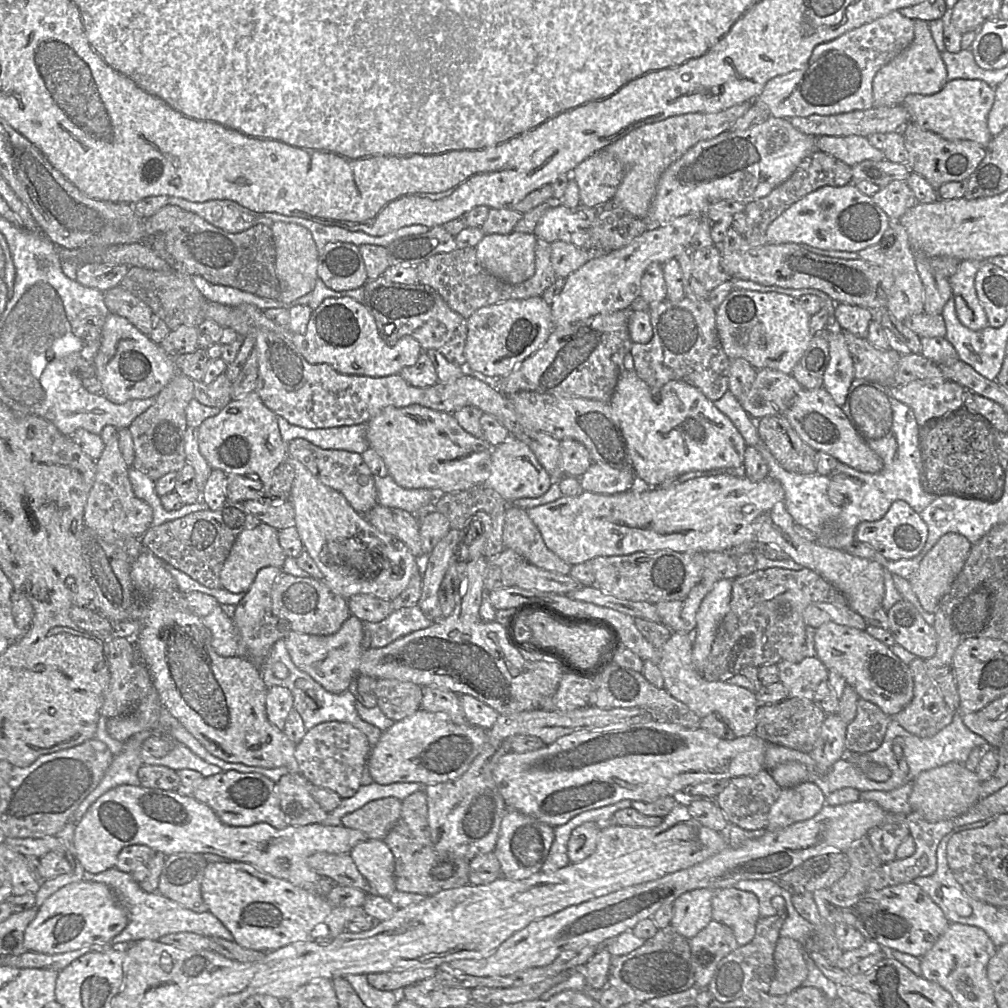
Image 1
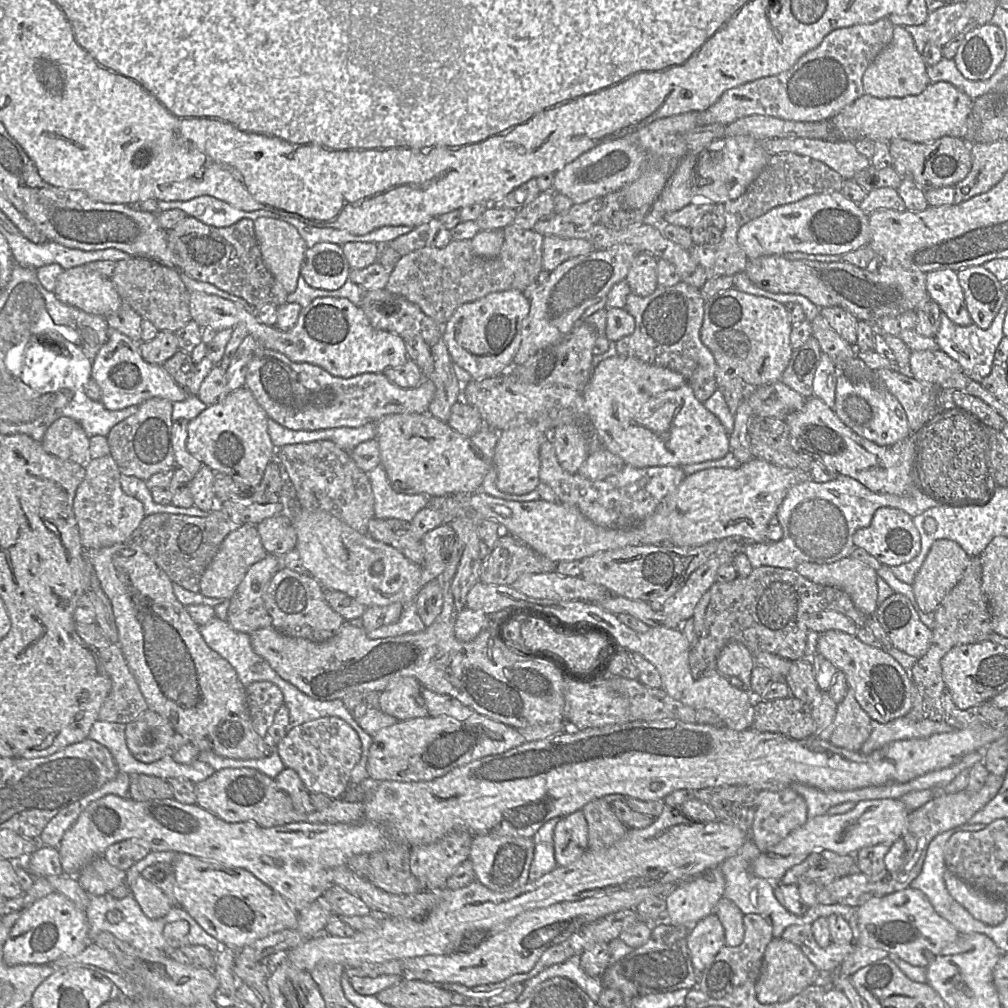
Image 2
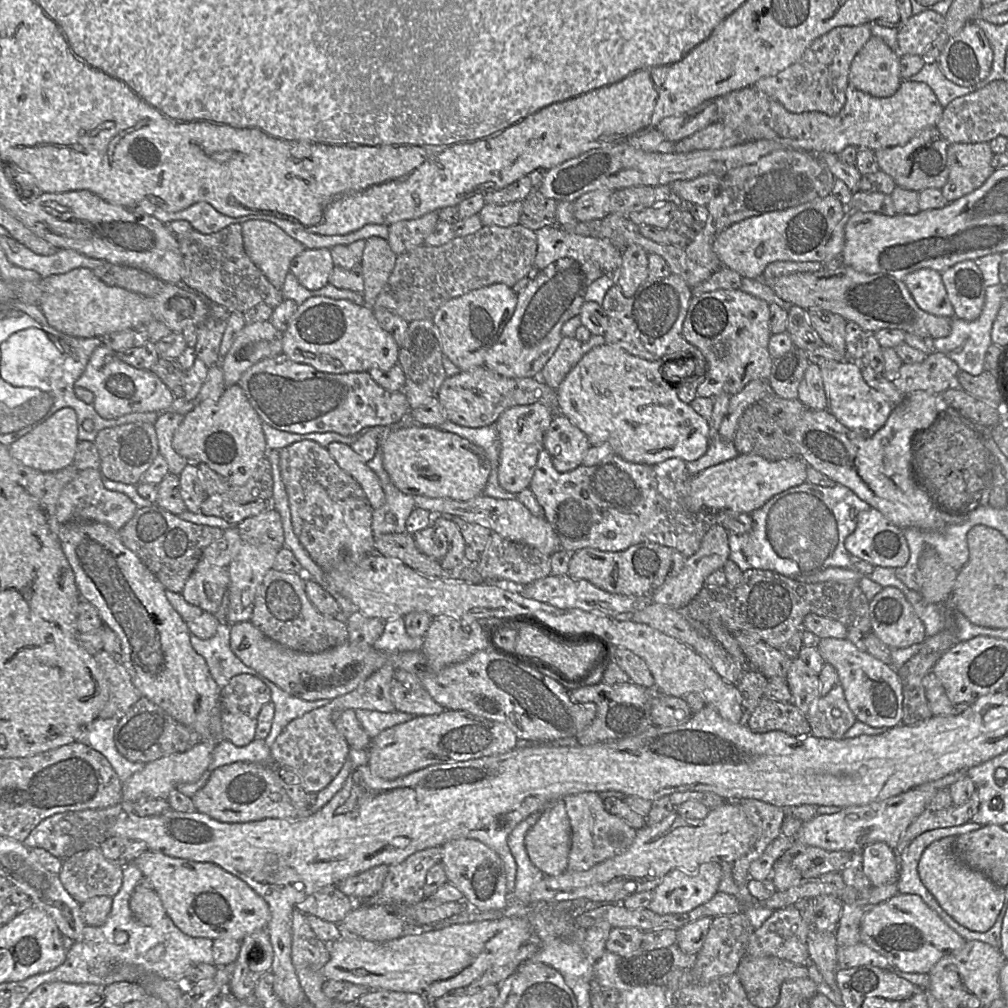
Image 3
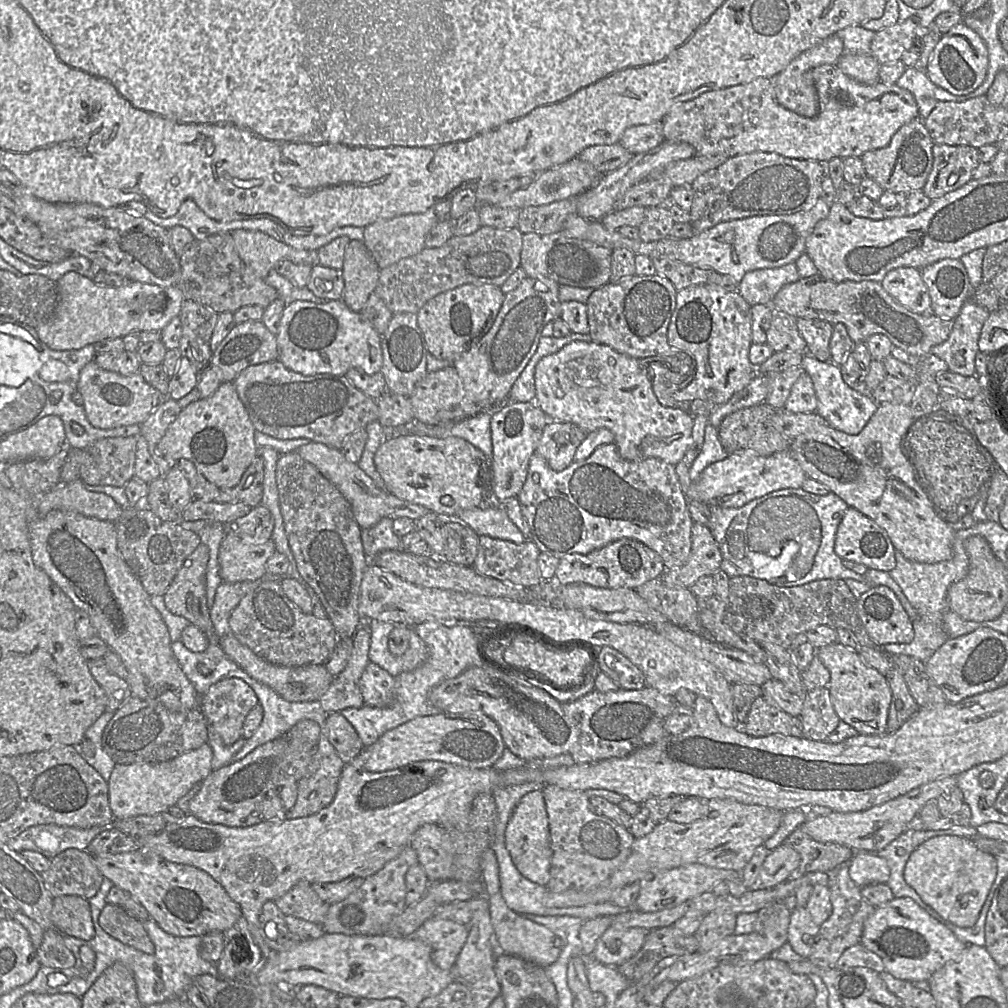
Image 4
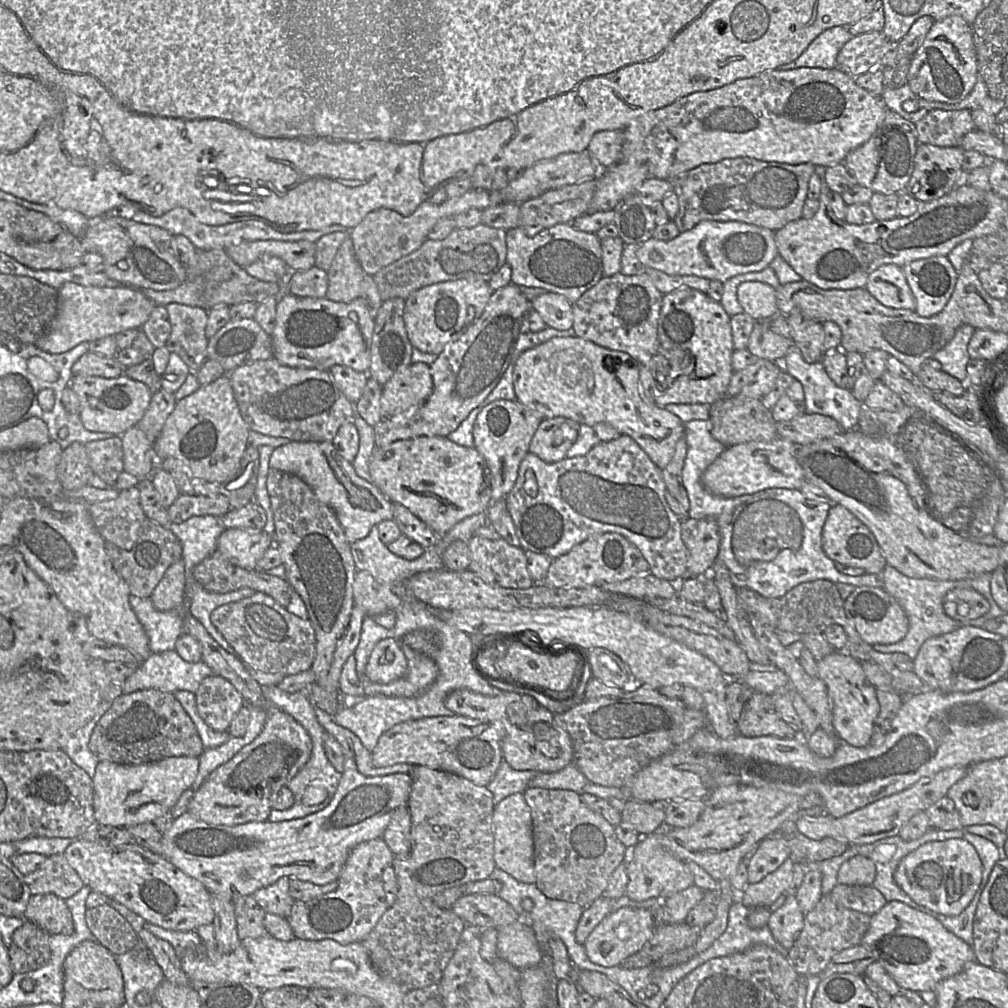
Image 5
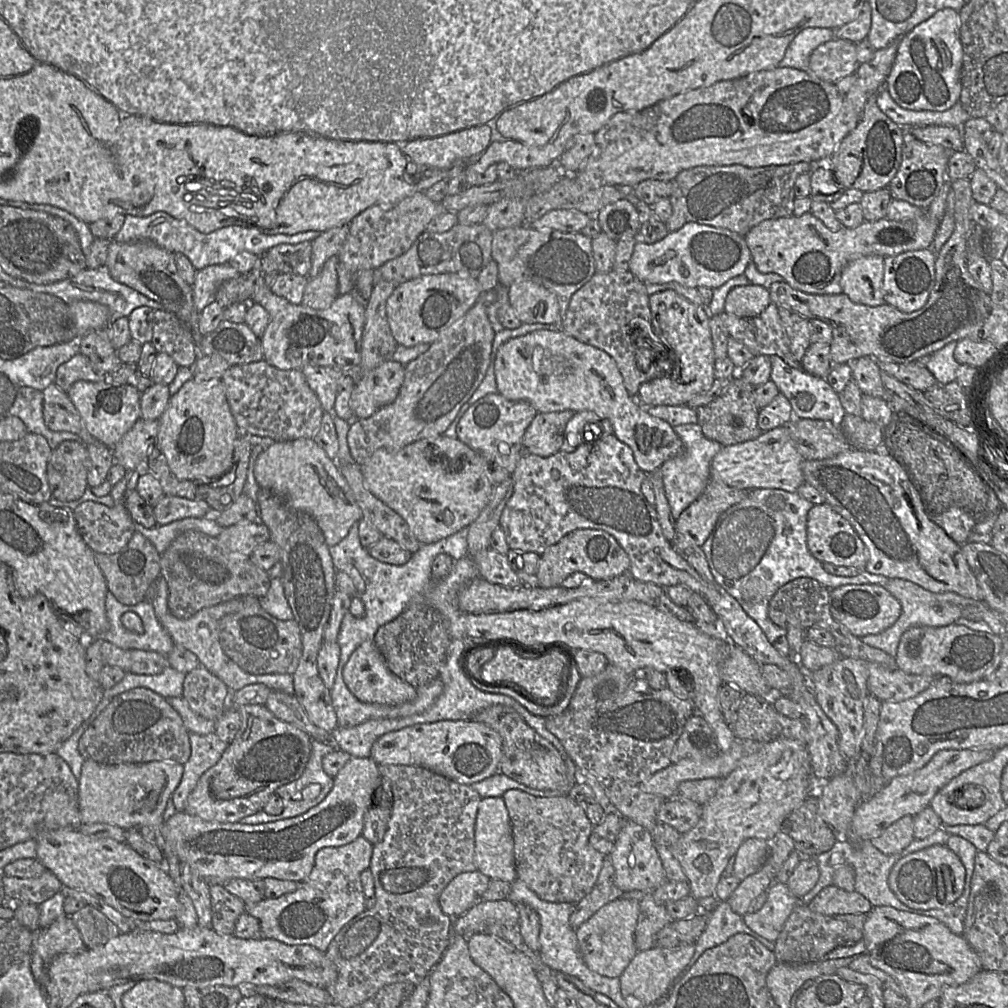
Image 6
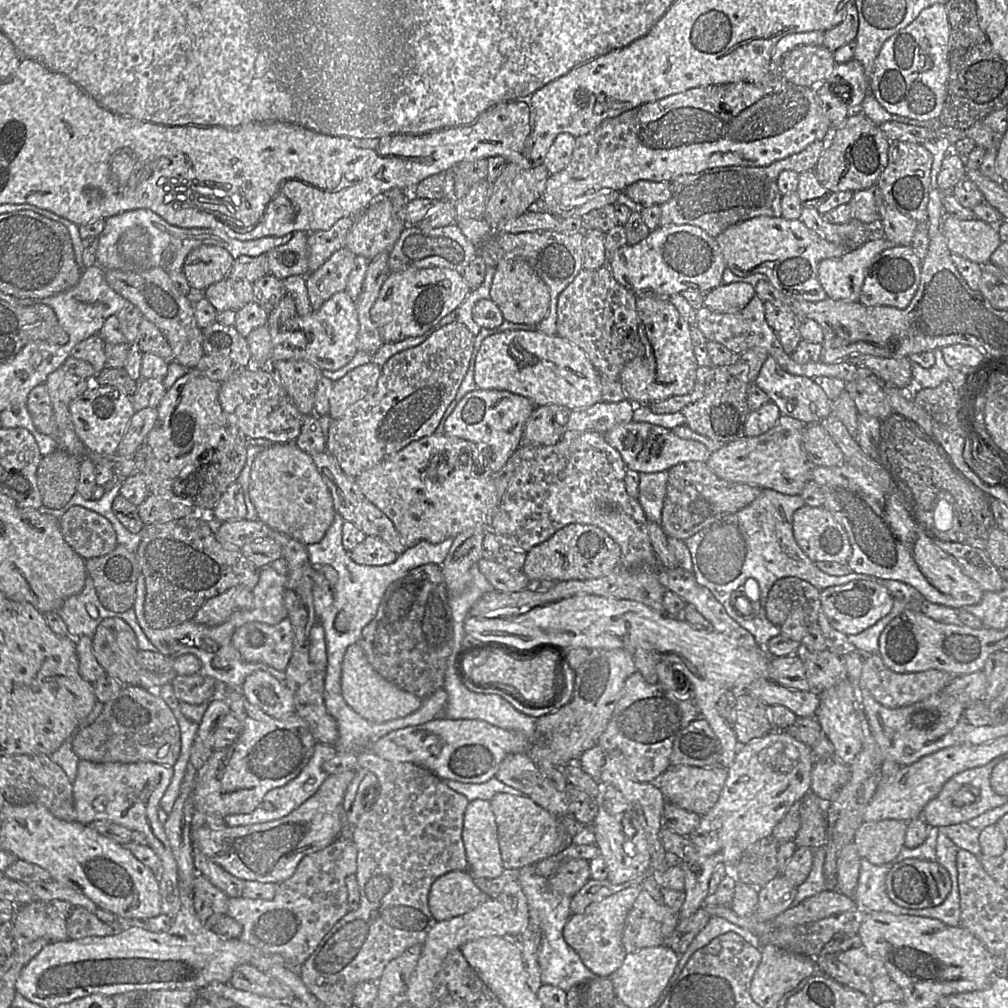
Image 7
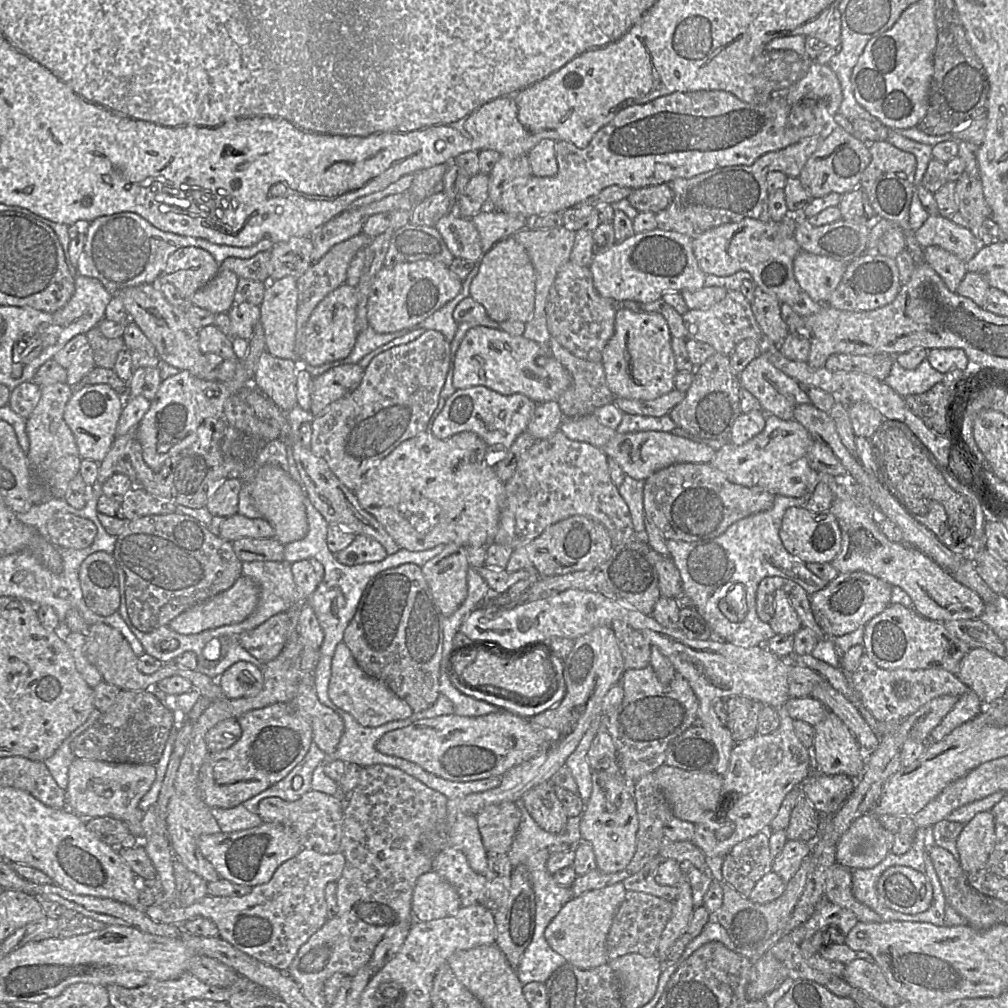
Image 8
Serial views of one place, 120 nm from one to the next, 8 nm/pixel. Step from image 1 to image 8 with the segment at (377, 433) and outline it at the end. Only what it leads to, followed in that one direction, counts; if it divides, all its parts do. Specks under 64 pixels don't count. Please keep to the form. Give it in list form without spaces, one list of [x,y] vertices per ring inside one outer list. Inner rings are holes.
[[[423,431],[399,444],[389,455],[371,467],[355,490],[361,507],[371,514],[393,538],[409,551],[424,551],[439,544],[459,544],[467,548],[487,547],[498,531],[504,505],[504,487],[494,468],[485,461],[487,445],[474,432],[460,432],[445,439]]]

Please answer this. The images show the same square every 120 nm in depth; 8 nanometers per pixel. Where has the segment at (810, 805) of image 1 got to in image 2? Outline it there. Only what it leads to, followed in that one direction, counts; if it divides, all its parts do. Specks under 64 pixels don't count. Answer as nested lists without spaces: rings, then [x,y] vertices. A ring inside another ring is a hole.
[[[791,787],[758,792],[756,810],[747,837],[765,852],[808,820],[804,798]]]

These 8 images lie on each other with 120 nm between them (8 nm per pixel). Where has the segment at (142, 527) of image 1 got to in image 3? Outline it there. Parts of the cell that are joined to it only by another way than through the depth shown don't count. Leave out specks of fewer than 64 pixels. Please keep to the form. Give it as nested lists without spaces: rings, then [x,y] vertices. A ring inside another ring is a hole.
[[[99,469],[80,471],[76,478],[69,482],[60,493],[57,503],[59,523],[73,520],[99,522],[119,532],[139,507],[125,494],[105,488],[103,480],[104,477]]]

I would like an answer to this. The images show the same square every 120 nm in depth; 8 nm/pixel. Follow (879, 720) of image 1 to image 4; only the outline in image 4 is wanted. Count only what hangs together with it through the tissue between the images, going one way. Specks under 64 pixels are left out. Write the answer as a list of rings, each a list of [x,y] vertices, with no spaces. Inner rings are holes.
[[[827,687],[805,693],[800,718],[803,737],[814,741],[826,741],[840,722]]]

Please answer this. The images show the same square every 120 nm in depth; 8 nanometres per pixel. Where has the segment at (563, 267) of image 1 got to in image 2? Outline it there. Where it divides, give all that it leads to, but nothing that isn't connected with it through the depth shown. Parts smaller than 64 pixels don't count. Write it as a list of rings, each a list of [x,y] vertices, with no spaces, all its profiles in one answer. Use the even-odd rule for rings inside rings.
[[[545,235],[542,245],[542,267],[551,272],[564,261],[594,251],[592,243],[581,238]]]

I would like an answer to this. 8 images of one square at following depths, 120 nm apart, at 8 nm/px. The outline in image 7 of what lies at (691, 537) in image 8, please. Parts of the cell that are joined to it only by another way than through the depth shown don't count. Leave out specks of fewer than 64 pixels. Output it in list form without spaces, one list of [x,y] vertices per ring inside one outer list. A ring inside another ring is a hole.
[[[689,461],[668,470],[666,495],[659,522],[668,537],[685,541],[726,514],[748,506],[761,488],[719,478],[704,462]]]

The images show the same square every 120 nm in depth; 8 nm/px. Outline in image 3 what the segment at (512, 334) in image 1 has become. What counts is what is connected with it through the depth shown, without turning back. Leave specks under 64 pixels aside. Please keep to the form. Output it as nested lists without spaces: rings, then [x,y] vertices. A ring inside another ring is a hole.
[[[502,283],[470,291],[444,303],[432,318],[440,333],[444,357],[461,371],[483,367],[487,353],[498,341],[516,304],[517,293]]]

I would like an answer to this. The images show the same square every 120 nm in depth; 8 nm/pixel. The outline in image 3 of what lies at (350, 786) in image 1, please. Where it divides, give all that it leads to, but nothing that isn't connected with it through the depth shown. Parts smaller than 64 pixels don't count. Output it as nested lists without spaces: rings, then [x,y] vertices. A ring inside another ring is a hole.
[[[331,704],[312,710],[292,720],[271,746],[271,757],[277,767],[287,767],[300,779],[306,793],[317,793],[338,775],[351,748],[334,725]]]

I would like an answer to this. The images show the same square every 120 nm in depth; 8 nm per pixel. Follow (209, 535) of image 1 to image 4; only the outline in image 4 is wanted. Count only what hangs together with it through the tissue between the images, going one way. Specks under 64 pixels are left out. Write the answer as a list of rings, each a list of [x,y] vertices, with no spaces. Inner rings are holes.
[[[148,506],[126,507],[115,524],[119,552],[139,578],[143,588],[150,596],[163,596],[185,560],[201,544],[199,535],[191,530],[184,529],[180,523],[166,522],[155,515]]]

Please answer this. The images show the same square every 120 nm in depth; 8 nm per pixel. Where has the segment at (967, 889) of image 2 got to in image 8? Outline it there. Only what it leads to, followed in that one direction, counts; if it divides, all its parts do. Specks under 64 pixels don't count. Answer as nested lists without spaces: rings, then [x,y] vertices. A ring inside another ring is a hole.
[[[908,866],[887,868],[878,880],[877,892],[887,907],[905,914],[927,910],[933,899],[927,876]]]

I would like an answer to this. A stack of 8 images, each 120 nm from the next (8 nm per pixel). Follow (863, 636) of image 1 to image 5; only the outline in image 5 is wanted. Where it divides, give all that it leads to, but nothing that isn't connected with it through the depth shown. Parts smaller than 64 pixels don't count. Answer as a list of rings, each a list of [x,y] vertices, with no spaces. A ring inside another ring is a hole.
[[[833,651],[817,663],[817,670],[817,677],[824,682],[827,690],[833,729],[838,739],[858,748],[868,746],[880,706],[877,689],[868,681],[861,662],[845,651]]]

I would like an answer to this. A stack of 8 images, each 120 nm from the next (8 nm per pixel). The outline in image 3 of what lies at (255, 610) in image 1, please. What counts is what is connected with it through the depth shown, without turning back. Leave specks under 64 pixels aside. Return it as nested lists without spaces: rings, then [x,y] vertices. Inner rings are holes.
[[[245,542],[229,566],[229,607],[226,623],[250,621],[256,592],[273,568],[278,550]]]

